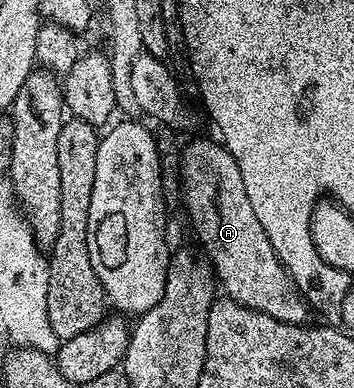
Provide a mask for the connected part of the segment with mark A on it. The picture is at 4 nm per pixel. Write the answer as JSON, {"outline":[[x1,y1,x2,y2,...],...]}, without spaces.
{"outline":[[212,138,193,139,179,158,183,202,195,225,195,234,207,253,206,261,226,297,282,322,304,325,308,321,308,303,295,287,295,281,287,275,287,269,279,263,269,236,265,236,265,228,261,228,253,212,253,204,249,204,237,160,233,160,222,141]]}

